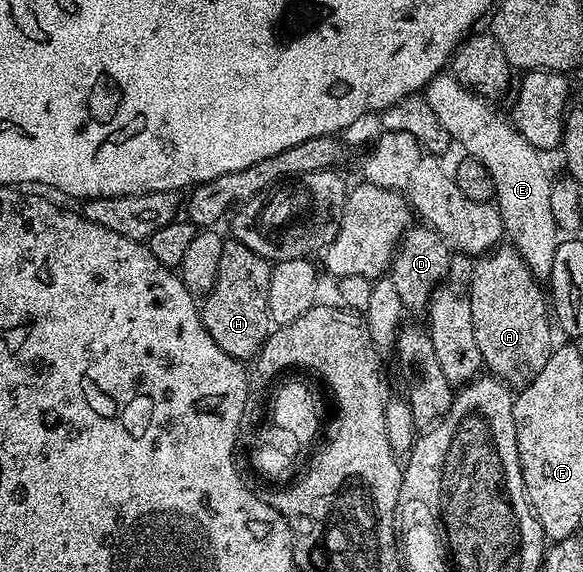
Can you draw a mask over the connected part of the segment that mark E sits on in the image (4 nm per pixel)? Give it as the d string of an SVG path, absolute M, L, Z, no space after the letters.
M443 72L426 85L426 103L436 112L436 120L444 124L451 139L466 149L471 158L480 160L492 176L496 205L502 217L502 228L509 245L522 257L524 264L539 280L549 279L552 260L560 241L560 229L552 214L552 175L542 163L543 155L514 127L513 121L501 118L491 103L479 98L454 79L453 73Z

